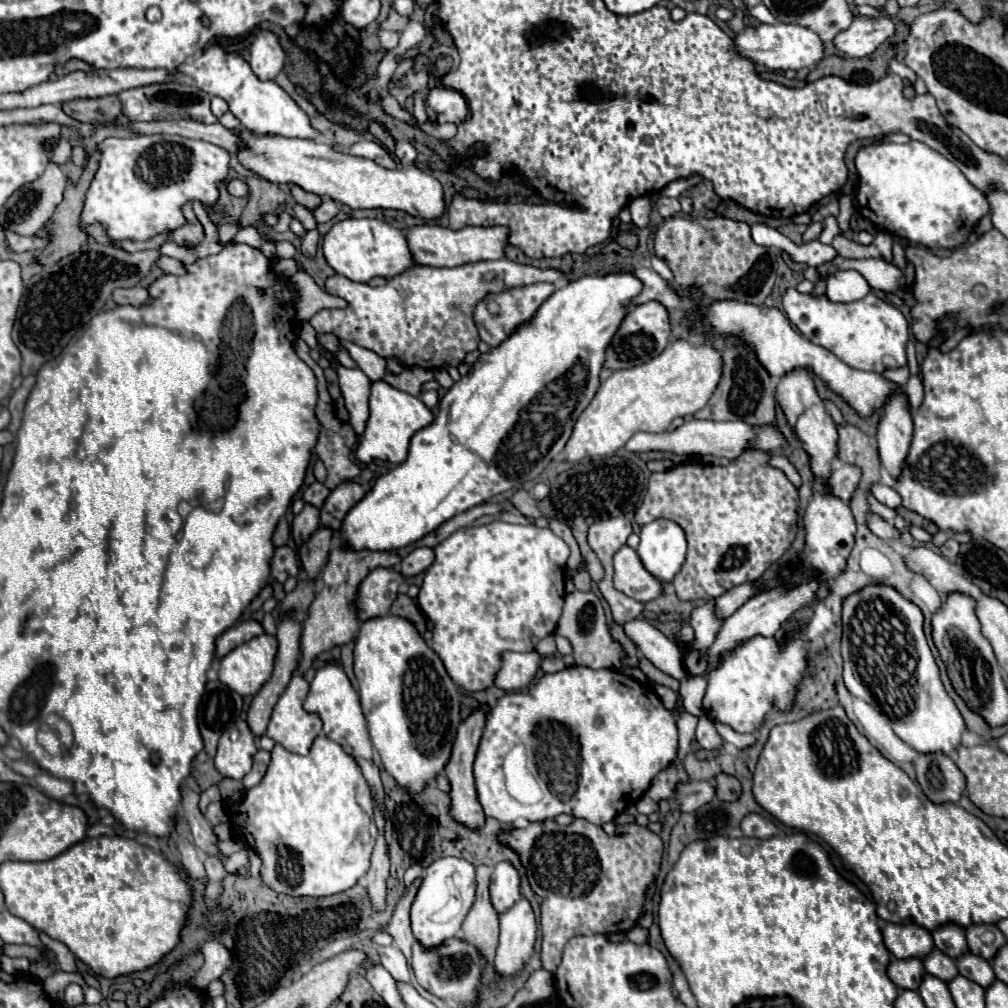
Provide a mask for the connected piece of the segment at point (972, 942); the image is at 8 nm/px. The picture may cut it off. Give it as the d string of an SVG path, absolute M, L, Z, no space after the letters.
M970 924L966 928L966 940L968 950L984 956L986 960L992 960L992 956L1006 944L1006 938L996 924Z

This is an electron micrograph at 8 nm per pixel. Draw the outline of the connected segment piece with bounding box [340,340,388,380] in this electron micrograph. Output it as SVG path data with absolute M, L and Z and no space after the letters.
M340 340L340 346L352 356L352 360L358 364L358 368L370 378L370 380L382 380L384 374L388 372L386 370L386 360L376 356L376 352L372 350L366 350L354 342L348 342L348 340Z

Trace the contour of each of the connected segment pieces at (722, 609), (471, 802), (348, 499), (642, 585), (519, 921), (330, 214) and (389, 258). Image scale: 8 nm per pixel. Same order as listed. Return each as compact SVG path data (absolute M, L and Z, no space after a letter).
M740 584L728 590L724 596L714 598L714 616L720 620L732 616L752 594L754 594L754 588L750 584Z
M480 704L476 710L472 710L472 714L460 724L456 740L454 740L454 748L452 748L452 756L450 762L446 764L444 772L450 780L450 798L452 798L452 816L454 820L460 820L460 824L468 824L468 828L482 828L484 826L484 812L480 808L480 802L476 798L476 788L474 788L474 774L472 774L472 764L478 752L478 744L482 738L482 730L486 724L486 716L488 716L490 708L488 704Z
M344 482L344 484L338 484L330 496L326 498L322 510L320 510L320 520L322 520L322 526L326 528L332 528L332 530L340 530L340 524L344 520L344 516L348 514L348 510L360 502L364 498L366 490L356 484L356 482Z
M622 546L614 554L614 588L638 602L648 602L664 592L664 584L656 580L640 562L630 546Z
M520 898L500 914L500 944L494 966L500 976L514 976L528 962L536 940L536 918L530 902Z
M324 198L322 204L312 210L312 214L314 214L316 222L328 222L338 214L338 204L334 200L330 200L330 198Z
M346 218L336 222L322 238L322 254L336 274L342 274L354 282L368 282L374 276L392 278L414 266L412 256L408 256L404 232L386 224L384 220L370 218Z

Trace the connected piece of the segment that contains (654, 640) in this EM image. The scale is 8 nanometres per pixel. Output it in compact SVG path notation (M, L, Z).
M640 618L630 620L628 624L624 624L624 632L636 644L636 648L644 656L648 656L648 660L664 674L676 680L682 680L688 674L684 668L684 662L682 662L684 656L678 644L674 644L668 636L664 636L650 622L640 620Z

